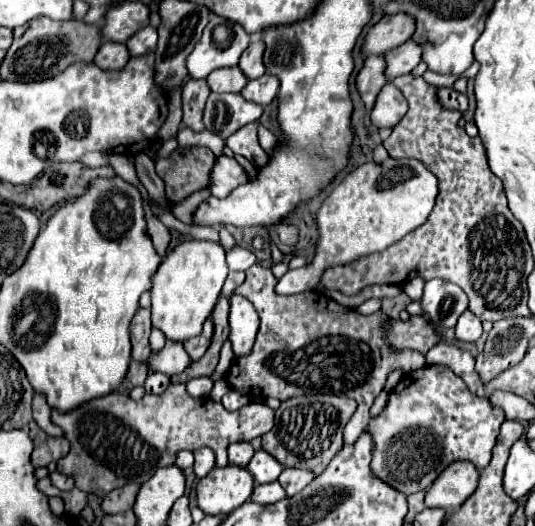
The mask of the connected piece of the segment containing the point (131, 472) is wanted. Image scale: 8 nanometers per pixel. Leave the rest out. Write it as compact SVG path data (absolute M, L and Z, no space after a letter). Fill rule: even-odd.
M169 384L163 394L145 394L139 402L129 394L111 392L67 414L53 410L51 416L71 442L71 452L57 462L57 470L75 476L77 488L97 496L129 482L147 482L157 468L173 464L179 450L193 452L207 446L215 452L217 466L227 466L229 444L263 436L275 424L275 412L267 404L251 402L237 412L229 412L221 402L189 396L185 384Z

